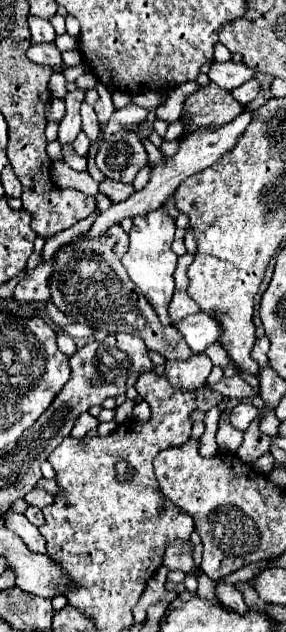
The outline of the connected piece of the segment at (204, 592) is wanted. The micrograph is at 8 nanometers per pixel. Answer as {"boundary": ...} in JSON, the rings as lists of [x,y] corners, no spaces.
{"boundary":[[[200,571],[200,577],[198,577],[198,591],[196,591],[196,595],[198,597],[204,597],[204,599],[208,599],[208,601],[218,601],[216,599],[216,583],[212,581],[212,579],[208,579],[202,571]]]}

